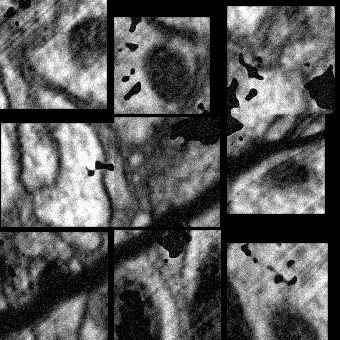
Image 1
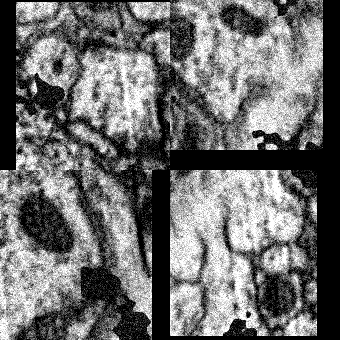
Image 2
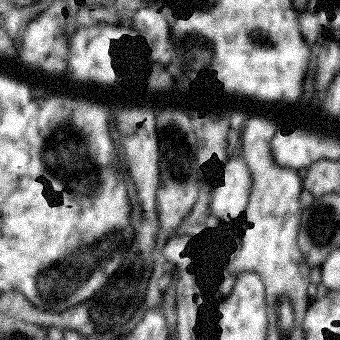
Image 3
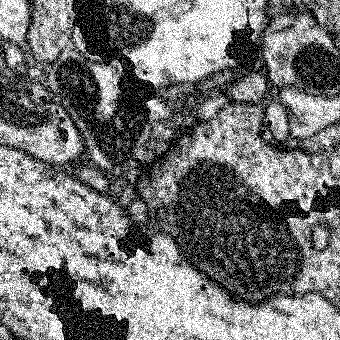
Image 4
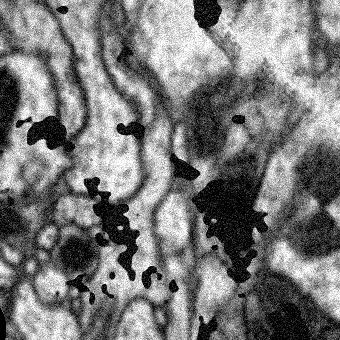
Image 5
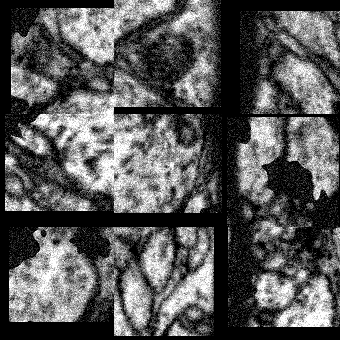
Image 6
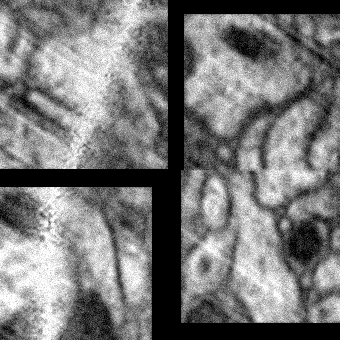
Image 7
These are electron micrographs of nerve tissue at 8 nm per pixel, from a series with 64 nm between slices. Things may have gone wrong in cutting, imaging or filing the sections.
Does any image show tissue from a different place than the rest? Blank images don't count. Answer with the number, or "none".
4

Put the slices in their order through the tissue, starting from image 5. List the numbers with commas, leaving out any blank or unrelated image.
5, 3, 2, 7, 1, 6

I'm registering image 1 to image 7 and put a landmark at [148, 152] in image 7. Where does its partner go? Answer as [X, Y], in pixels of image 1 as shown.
[197, 177]

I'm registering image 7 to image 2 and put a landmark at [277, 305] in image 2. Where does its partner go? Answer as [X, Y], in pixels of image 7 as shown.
[304, 255]

